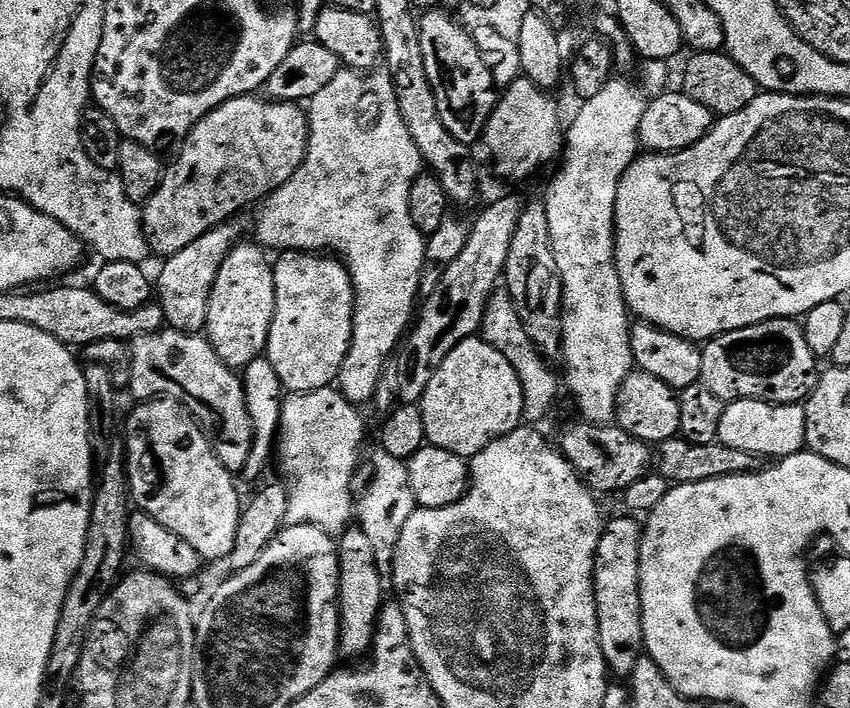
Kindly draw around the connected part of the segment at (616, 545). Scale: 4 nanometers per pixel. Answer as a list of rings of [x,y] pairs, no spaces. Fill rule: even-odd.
[[[623,514],[617,520],[608,520],[604,533],[600,535],[594,566],[594,598],[598,614],[598,642],[602,646],[604,660],[608,663],[609,673],[616,678],[631,677],[634,666],[638,666],[641,656],[645,655],[644,627],[642,626],[642,598],[640,597],[640,538],[642,524],[639,519]]]

